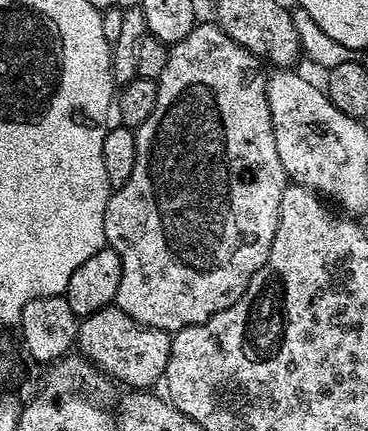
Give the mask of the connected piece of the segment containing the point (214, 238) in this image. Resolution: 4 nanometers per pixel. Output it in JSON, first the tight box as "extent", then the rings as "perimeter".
{"extent":[104,21,290,333],"perimeter":[[[212,21],[197,22],[190,34],[168,48],[166,69],[162,69],[162,77],[155,80],[154,113],[150,113],[150,117],[146,117],[146,121],[142,121],[142,125],[135,128],[134,173],[130,173],[130,181],[126,181],[126,185],[115,188],[109,194],[104,218],[104,237],[107,246],[113,247],[122,261],[122,285],[118,285],[115,306],[121,307],[126,314],[134,317],[134,321],[138,321],[144,327],[175,333],[184,327],[204,323],[219,311],[230,309],[230,305],[234,305],[234,301],[238,301],[242,293],[246,293],[254,273],[258,273],[258,269],[266,265],[266,257],[270,257],[270,245],[274,241],[274,233],[278,233],[282,193],[289,187],[290,180],[278,157],[276,126],[272,123],[272,110],[268,104],[266,75],[265,72],[260,72],[260,66],[262,63],[257,56],[234,42]]]}

